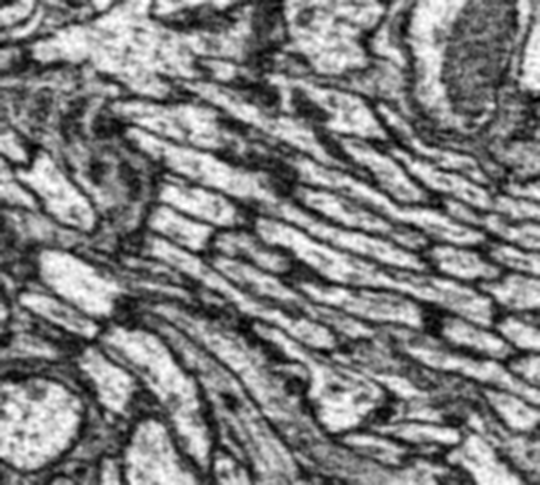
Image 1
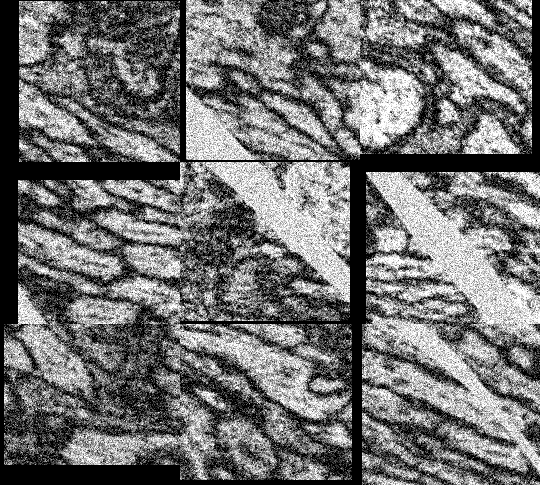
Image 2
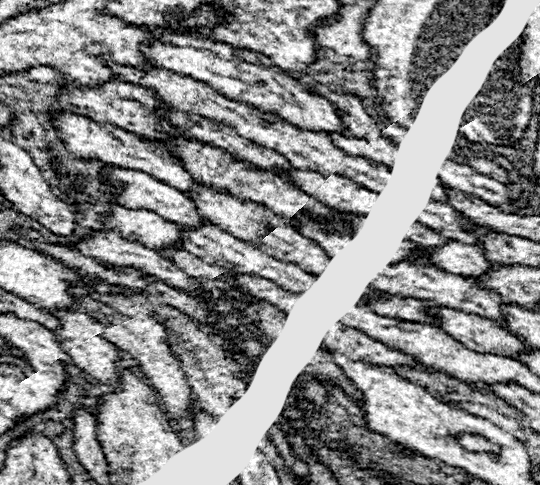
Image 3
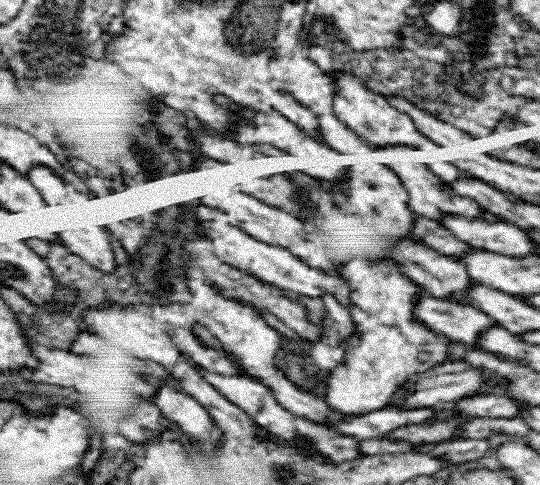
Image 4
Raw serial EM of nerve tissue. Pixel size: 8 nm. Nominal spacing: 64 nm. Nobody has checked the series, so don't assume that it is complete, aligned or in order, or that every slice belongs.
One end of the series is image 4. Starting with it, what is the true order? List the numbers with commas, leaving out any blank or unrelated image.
4, 2, 1, 3

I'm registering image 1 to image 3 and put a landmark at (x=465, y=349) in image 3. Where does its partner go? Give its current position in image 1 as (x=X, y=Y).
(x=436, y=348)

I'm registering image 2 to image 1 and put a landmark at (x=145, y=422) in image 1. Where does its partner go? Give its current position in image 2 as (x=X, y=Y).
(x=477, y=108)

